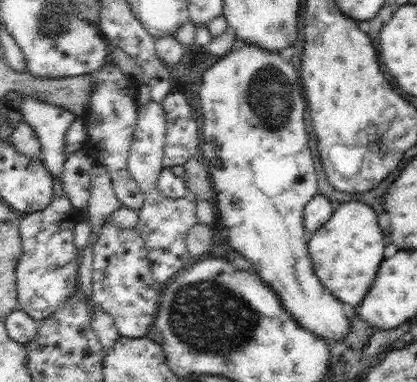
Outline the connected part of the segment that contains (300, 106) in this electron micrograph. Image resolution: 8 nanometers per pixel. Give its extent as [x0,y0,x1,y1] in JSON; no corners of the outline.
[198,43,351,341]

